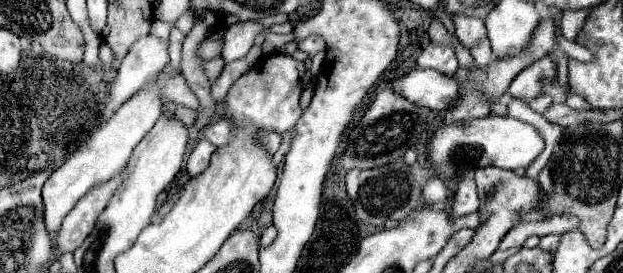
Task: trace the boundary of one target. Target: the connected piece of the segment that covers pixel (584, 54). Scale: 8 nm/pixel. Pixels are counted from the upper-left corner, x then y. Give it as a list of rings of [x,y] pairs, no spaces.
[[[556,30],[556,44],[558,44],[558,48],[562,50],[562,52],[566,52],[570,58],[576,58],[576,60],[580,60],[580,62],[590,62],[592,60],[592,54],[590,54],[590,50],[588,48],[584,48],[584,46],[578,46],[576,42],[570,42],[570,40],[566,40],[564,36],[562,36],[562,32],[560,30]]]

